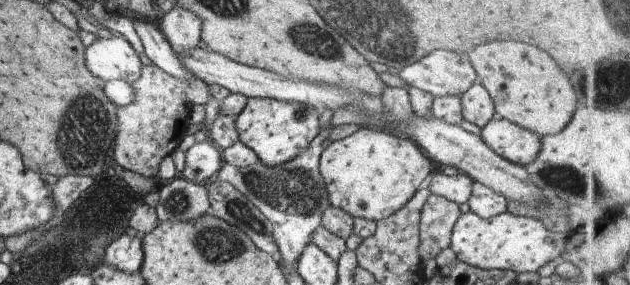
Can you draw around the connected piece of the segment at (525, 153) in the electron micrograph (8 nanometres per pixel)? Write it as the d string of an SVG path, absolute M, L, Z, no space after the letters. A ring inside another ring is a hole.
M496 115L481 128L481 139L500 157L525 167L535 161L541 148L541 138L534 132Z

